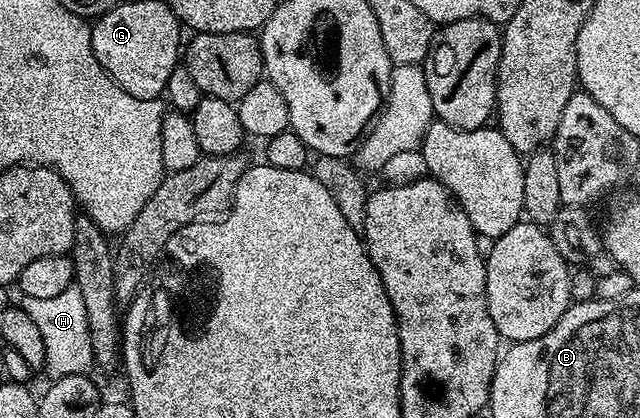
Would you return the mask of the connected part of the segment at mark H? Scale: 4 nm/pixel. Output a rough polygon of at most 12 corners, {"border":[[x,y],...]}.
{"border":[[76,285],[24,298],[46,348],[49,379],[93,369],[86,304]]}

